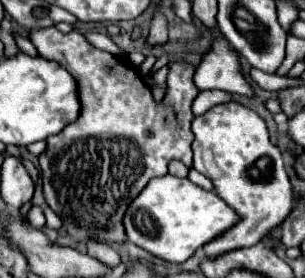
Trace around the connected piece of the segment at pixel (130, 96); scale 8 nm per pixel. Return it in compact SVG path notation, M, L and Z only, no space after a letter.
M56 27L32 29L28 33L30 41L38 49L38 53L46 59L60 61L78 81L78 93L82 103L80 117L64 127L54 137L48 137L46 151L40 155L42 165L42 181L44 181L44 197L46 203L64 219L64 229L70 233L74 241L86 241L96 237L110 245L122 245L126 241L122 217L128 203L146 187L152 177L162 177L168 173L168 163L172 159L182 161L186 167L192 167L192 131L190 123L194 119L192 103L200 93L194 85L194 65L176 61L168 67L166 77L166 95L160 103L154 101L150 87L138 73L138 69L130 63L128 57L116 57L112 53L100 51L92 47L84 35L78 31L60 33Z

